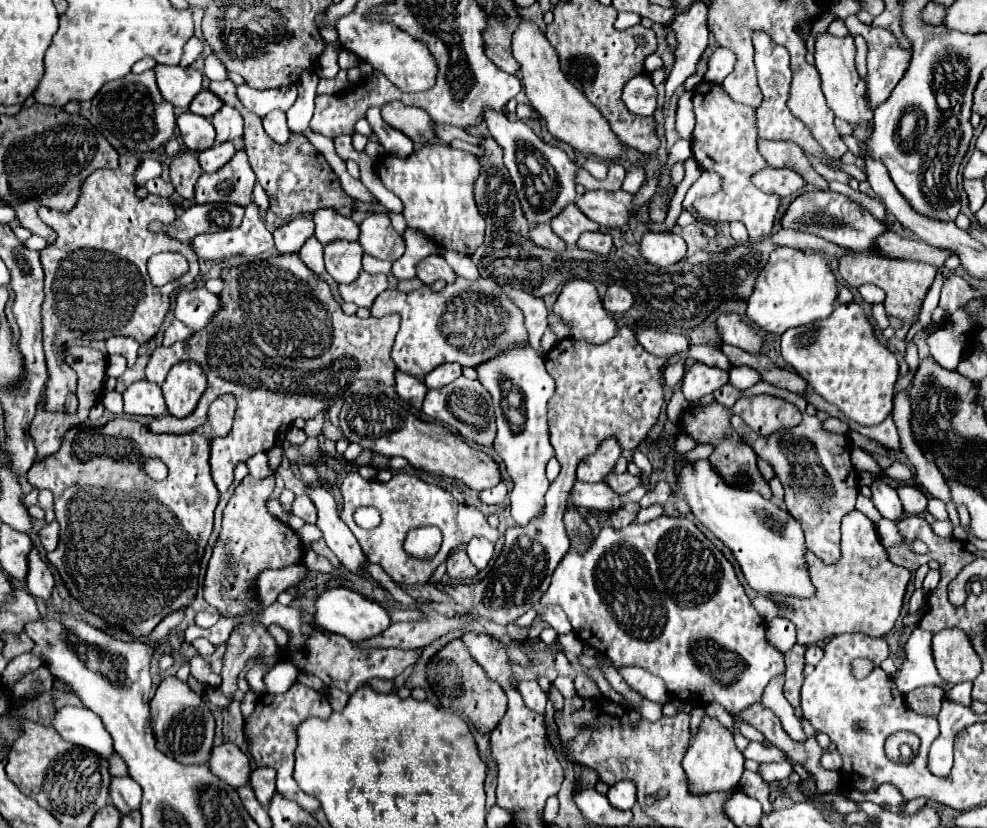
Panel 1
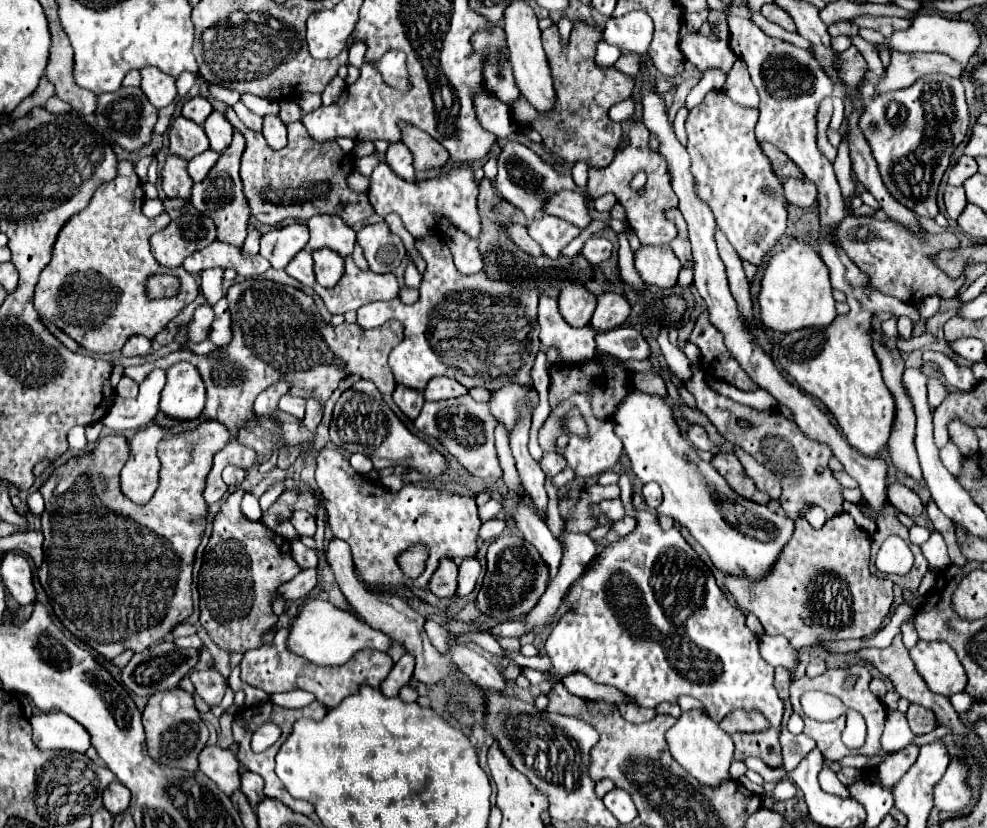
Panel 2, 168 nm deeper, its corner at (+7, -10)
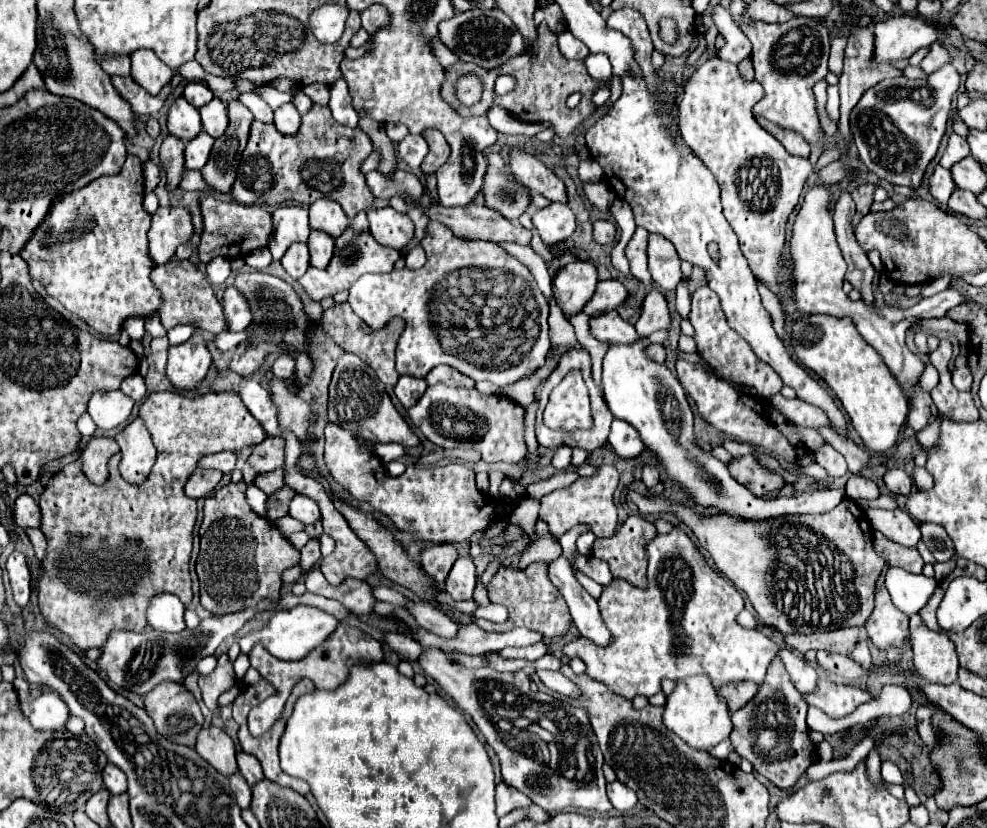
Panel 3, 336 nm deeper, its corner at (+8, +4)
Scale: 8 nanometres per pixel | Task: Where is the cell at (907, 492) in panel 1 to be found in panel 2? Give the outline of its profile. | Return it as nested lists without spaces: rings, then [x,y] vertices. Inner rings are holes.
[[[894,483],[894,485],[888,487],[888,501],[900,513],[906,513],[910,517],[918,517],[924,511],[924,505],[922,505],[920,497],[912,489],[908,489],[900,483]]]

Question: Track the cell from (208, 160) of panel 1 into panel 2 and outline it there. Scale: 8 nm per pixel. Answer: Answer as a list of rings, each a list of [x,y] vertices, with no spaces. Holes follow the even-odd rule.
[[[212,149],[196,155],[192,161],[188,161],[188,173],[190,173],[190,177],[192,177],[196,183],[198,183],[198,181],[204,181],[206,175],[208,175],[208,171],[216,165],[218,157],[220,157],[220,155],[218,155],[216,151],[212,151]]]

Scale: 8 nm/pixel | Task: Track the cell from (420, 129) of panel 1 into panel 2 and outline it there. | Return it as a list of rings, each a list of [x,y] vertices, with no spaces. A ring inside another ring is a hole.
[[[400,127],[400,137],[402,143],[412,151],[414,167],[418,171],[438,169],[448,161],[448,151],[444,151],[444,147],[436,143],[436,139],[432,139],[418,127]]]

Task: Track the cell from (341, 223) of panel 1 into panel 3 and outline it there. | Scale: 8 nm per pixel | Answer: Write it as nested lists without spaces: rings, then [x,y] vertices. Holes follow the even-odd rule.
[[[319,199],[309,207],[309,223],[311,229],[329,233],[331,237],[339,237],[347,227],[347,215],[343,213],[341,205],[335,201]]]

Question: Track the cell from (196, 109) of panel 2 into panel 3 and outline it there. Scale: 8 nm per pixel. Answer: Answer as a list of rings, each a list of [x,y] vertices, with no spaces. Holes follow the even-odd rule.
[[[187,83],[185,91],[183,91],[183,97],[191,105],[195,105],[199,109],[199,107],[207,105],[213,99],[213,93],[211,93],[211,89],[205,83]]]

